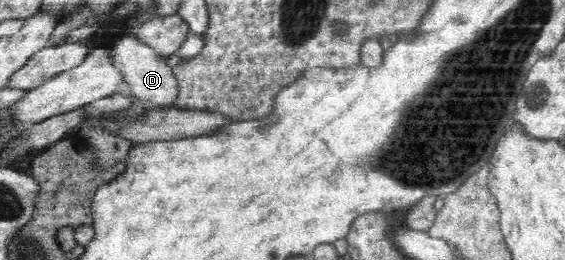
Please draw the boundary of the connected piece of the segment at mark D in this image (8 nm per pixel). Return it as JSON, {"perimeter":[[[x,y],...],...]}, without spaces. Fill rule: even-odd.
{"perimeter":[[[126,33],[110,48],[110,56],[122,79],[130,86],[131,94],[140,101],[148,102],[155,108],[166,108],[174,105],[178,96],[178,83],[173,70],[166,64],[166,58],[159,55],[150,45],[138,40],[136,34]]]}

